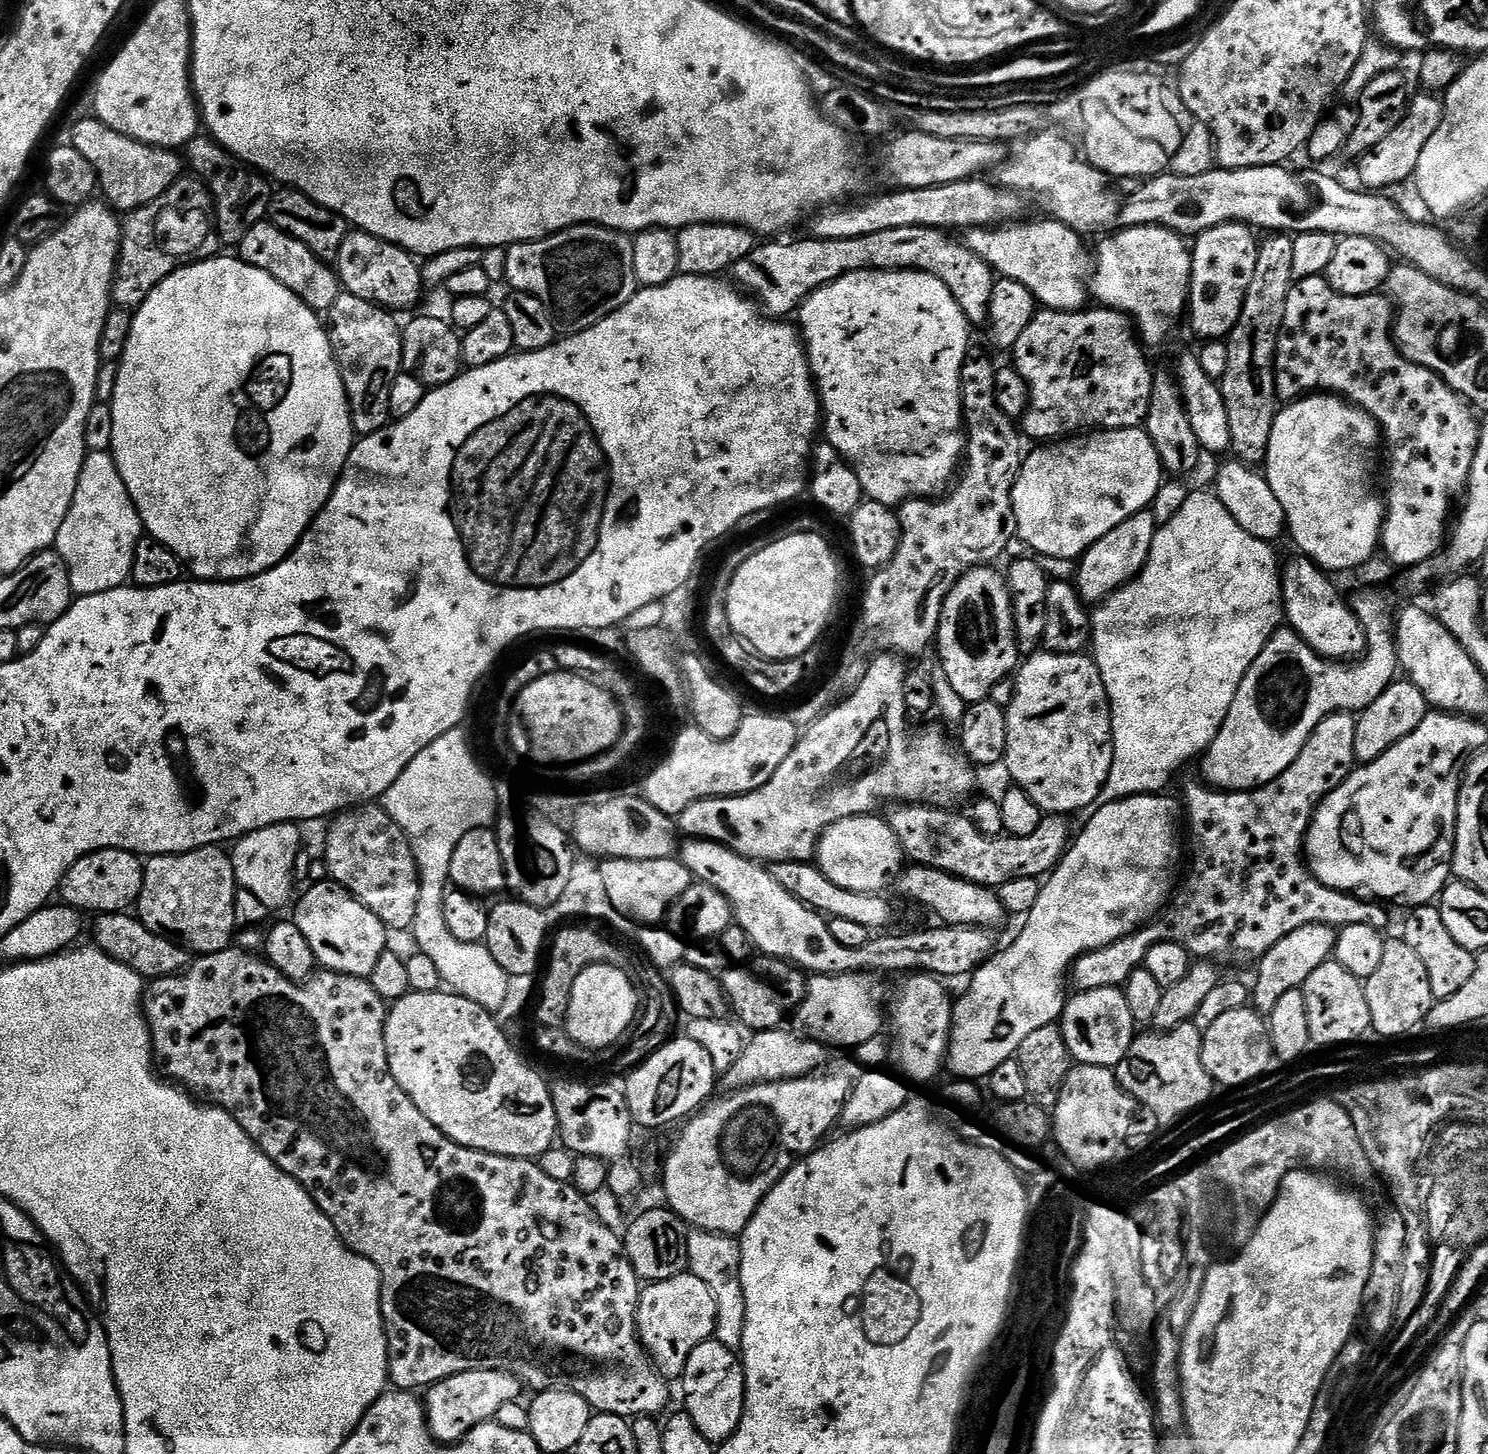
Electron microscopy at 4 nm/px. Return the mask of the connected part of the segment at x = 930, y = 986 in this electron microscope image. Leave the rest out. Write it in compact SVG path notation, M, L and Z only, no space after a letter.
M917 971L908 974L897 986L896 992L900 1001L892 1012L892 1036L890 1052L896 1056L895 1071L905 1081L913 1085L924 1084L938 1072L946 1056L946 1037L950 1027L952 1004L948 1000L948 992L944 989L945 981L941 977L927 972Z

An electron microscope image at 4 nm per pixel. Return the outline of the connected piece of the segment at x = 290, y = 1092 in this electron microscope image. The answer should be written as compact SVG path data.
M229 946L221 952L197 955L184 971L178 972L173 976L163 976L162 978L151 981L144 989L142 1007L146 1013L148 1031L151 1033L151 1051L159 1063L160 1060L164 1063L164 1068L168 1071L166 1073L167 1079L172 1082L179 1082L191 1095L199 1098L201 1101L218 1108L225 1108L238 1122L238 1126L242 1126L242 1130L246 1135L256 1143L260 1152L266 1154L266 1158L270 1158L270 1162L274 1162L286 1174L290 1174L290 1178L297 1180L310 1194L310 1198L314 1198L314 1202L320 1207L322 1214L326 1214L326 1218L330 1218L334 1230L340 1235L341 1242L351 1252L357 1252L362 1258L374 1262L374 1266L380 1271L380 1313L384 1319L385 1342L388 1347L388 1379L397 1389L424 1390L436 1384L439 1380L445 1380L454 1374L462 1374L475 1368L491 1368L497 1362L504 1362L500 1360L506 1359L507 1356L524 1355L528 1356L528 1380L526 1376L526 1384L527 1387L528 1384L532 1387L531 1391L533 1393L547 1392L549 1388L565 1388L567 1392L573 1392L582 1398L586 1398L588 1405L597 1413L610 1416L623 1416L625 1418L635 1418L638 1416L655 1417L657 1414L660 1414L656 1412L662 1411L667 1406L669 1381L660 1375L648 1353L641 1348L640 1337L636 1335L635 1310L636 1302L640 1298L642 1284L637 1277L636 1271L633 1270L627 1258L624 1257L624 1246L621 1237L617 1233L615 1236L600 1221L599 1214L592 1209L593 1201L589 1197L585 1196L583 1192L579 1192L571 1183L550 1178L550 1174L546 1174L535 1159L519 1160L513 1156L499 1156L498 1154L479 1152L473 1148L462 1146L458 1142L451 1140L446 1134L442 1134L442 1130L438 1130L438 1126L434 1126L434 1122L430 1122L430 1118L426 1118L426 1114L422 1114L422 1110L418 1110L418 1106L414 1106L414 1102L410 1102L410 1098L404 1093L402 1086L398 1086L398 1082L394 1082L394 1078L390 1074L388 1055L386 1054L386 1046L384 1045L386 1002L377 994L372 983L365 979L365 977L347 976L346 974L320 970L310 975L307 980L297 982L286 978L273 964L268 963L267 959L250 952L245 952L239 947Z

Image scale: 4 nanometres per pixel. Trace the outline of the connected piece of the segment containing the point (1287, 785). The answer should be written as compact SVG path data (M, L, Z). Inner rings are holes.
M1348 710L1331 712L1317 720L1315 730L1301 746L1294 762L1269 784L1243 790L1221 790L1204 782L1186 785L1182 812L1183 815L1184 812L1188 815L1186 848L1187 851L1188 848L1192 851L1192 857L1189 860L1187 857L1188 873L1185 874L1184 881L1182 876L1178 887L1171 893L1170 903L1159 917L1161 920L1153 928L1141 927L1131 936L1123 936L1105 948L1095 948L1092 952L1077 957L1070 969L1071 983L1073 980L1077 984L1075 987L1080 990L1122 986L1127 982L1132 969L1145 963L1148 948L1159 941L1183 945L1185 951L1196 958L1228 956L1231 952L1236 956L1259 958L1265 956L1290 930L1306 924L1369 924L1383 929L1388 916L1380 909L1383 907L1379 903L1363 904L1359 895L1339 892L1326 886L1309 870L1303 853L1304 836L1317 804L1344 781L1357 763L1354 754L1355 729L1356 716Z

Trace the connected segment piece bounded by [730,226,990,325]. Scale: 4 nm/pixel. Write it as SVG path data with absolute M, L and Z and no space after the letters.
M902 226L841 240L803 238L804 240L788 240L785 244L760 242L757 243L754 251L732 265L730 276L769 317L784 318L787 317L787 312L795 313L804 303L804 297L808 296L813 289L828 284L843 272L856 272L859 268L875 268L877 270L914 268L919 272L934 274L934 278L942 278L942 282L946 282L946 290L950 290L950 294L954 294L954 302L958 302L958 306L962 306L965 318L973 325L985 323L986 284L984 288L984 275L989 275L988 263L982 258L978 258L978 254L971 252L959 239L951 240L948 236L951 235L947 231L938 228Z

